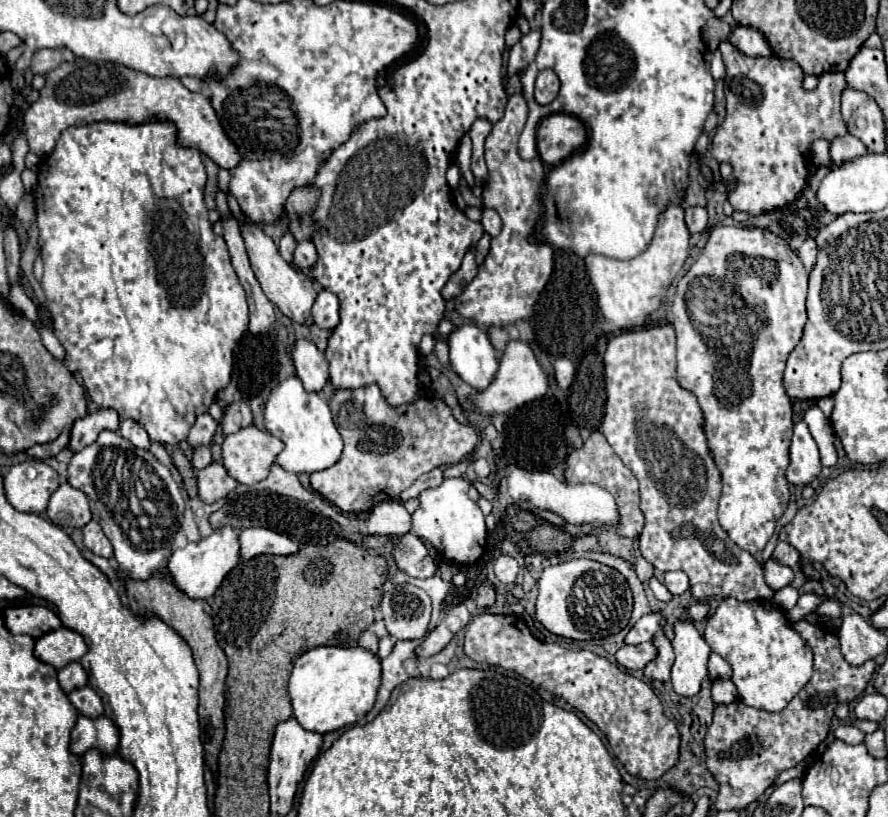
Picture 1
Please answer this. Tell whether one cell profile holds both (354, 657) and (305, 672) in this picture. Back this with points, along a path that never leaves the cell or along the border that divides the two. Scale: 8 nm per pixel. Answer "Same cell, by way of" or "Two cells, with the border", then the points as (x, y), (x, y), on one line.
Same cell, by way of (346, 674)

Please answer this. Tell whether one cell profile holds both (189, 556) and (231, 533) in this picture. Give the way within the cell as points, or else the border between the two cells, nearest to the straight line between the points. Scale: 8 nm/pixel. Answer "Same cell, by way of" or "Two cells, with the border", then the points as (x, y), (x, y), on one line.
Same cell, by way of (192, 568)

